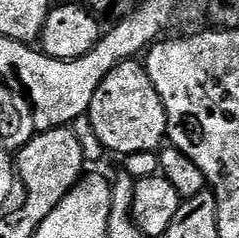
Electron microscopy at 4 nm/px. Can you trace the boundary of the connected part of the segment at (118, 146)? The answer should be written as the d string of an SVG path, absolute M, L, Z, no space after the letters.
M137 58L118 63L116 69L100 81L100 89L96 89L96 97L92 97L89 119L95 137L119 157L158 151L167 138L164 101L160 101L160 93L156 93L152 77L148 77L145 66Z

